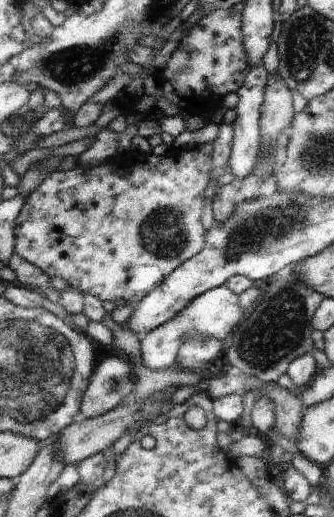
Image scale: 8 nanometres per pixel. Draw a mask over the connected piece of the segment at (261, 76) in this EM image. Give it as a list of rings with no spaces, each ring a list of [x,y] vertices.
[[[262,63],[252,65],[251,71],[249,71],[247,77],[245,77],[245,85],[237,92],[240,96],[240,101],[236,107],[238,117],[233,122],[234,142],[230,157],[230,171],[236,178],[237,183],[252,174],[252,171],[255,170],[258,165],[258,159],[261,157],[262,135],[260,130],[260,107],[266,94],[265,88],[269,74]]]

